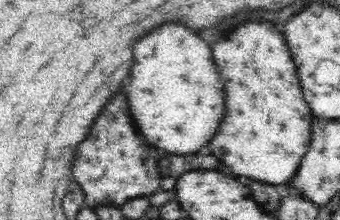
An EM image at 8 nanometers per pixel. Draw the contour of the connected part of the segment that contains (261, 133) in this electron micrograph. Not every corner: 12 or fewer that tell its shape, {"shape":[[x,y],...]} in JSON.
{"shape":[[271,22],[213,46],[227,114],[211,152],[285,184],[311,142],[311,108]]}

